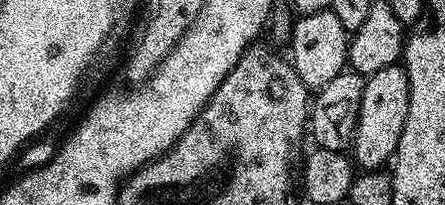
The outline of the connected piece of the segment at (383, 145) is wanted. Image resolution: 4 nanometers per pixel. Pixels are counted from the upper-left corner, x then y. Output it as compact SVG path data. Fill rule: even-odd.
M400 64L383 67L383 71L368 74L363 87L363 99L357 112L357 126L353 132L351 157L362 170L377 171L381 165L396 154L397 144L403 135L403 127L407 123L407 107L409 106L409 80Z

